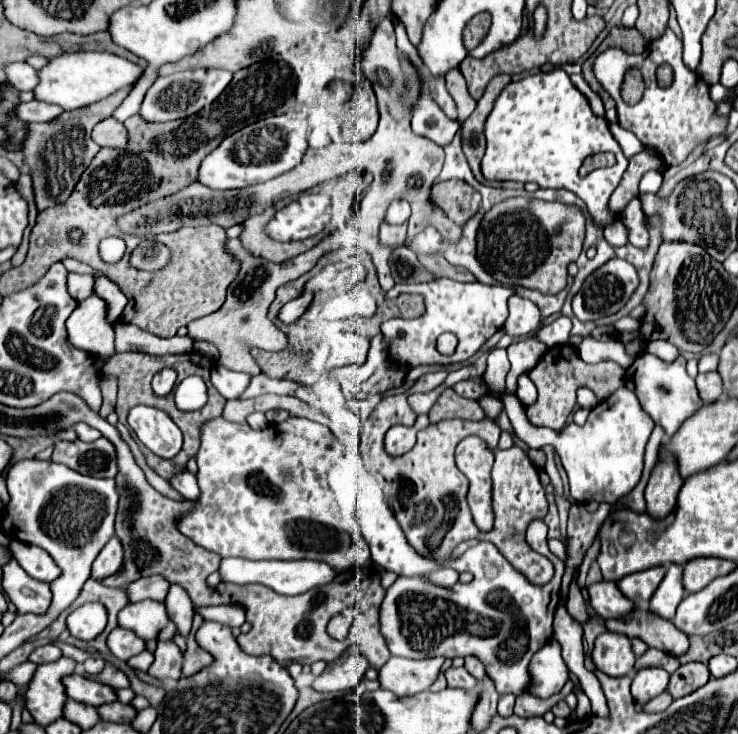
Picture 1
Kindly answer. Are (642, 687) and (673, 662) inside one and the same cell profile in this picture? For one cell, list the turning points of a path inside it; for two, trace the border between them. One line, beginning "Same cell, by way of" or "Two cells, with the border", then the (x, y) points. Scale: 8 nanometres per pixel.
Two cells, with the border (634, 672), (646, 668), (661, 668), (666, 669), (667, 673), (670, 674)

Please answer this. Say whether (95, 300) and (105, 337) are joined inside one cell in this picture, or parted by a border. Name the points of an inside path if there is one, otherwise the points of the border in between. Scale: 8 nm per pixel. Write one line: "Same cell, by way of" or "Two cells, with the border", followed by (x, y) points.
Same cell, by way of (95, 319)

